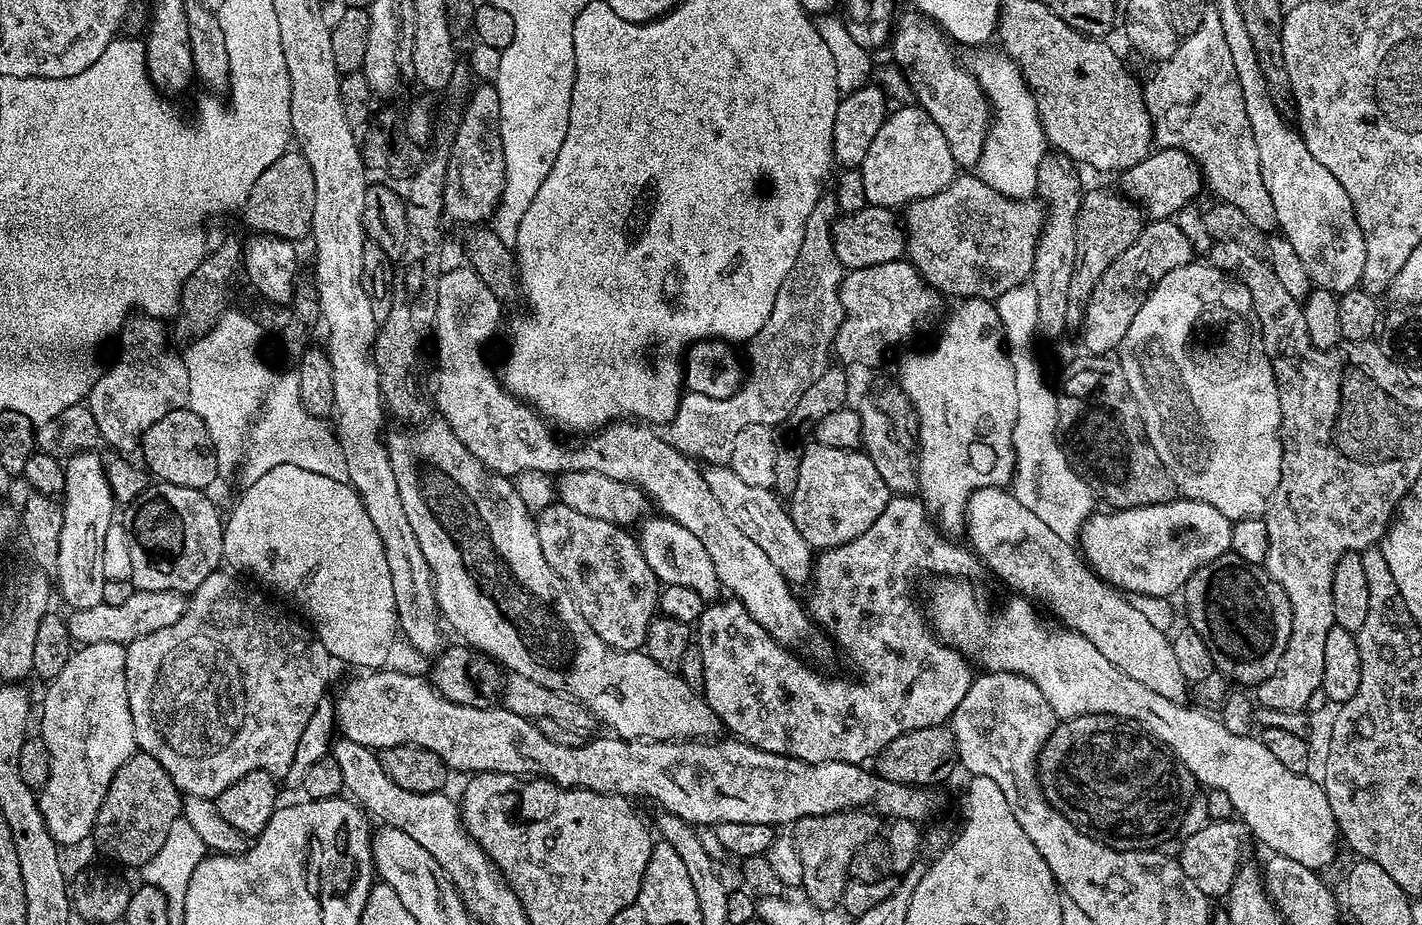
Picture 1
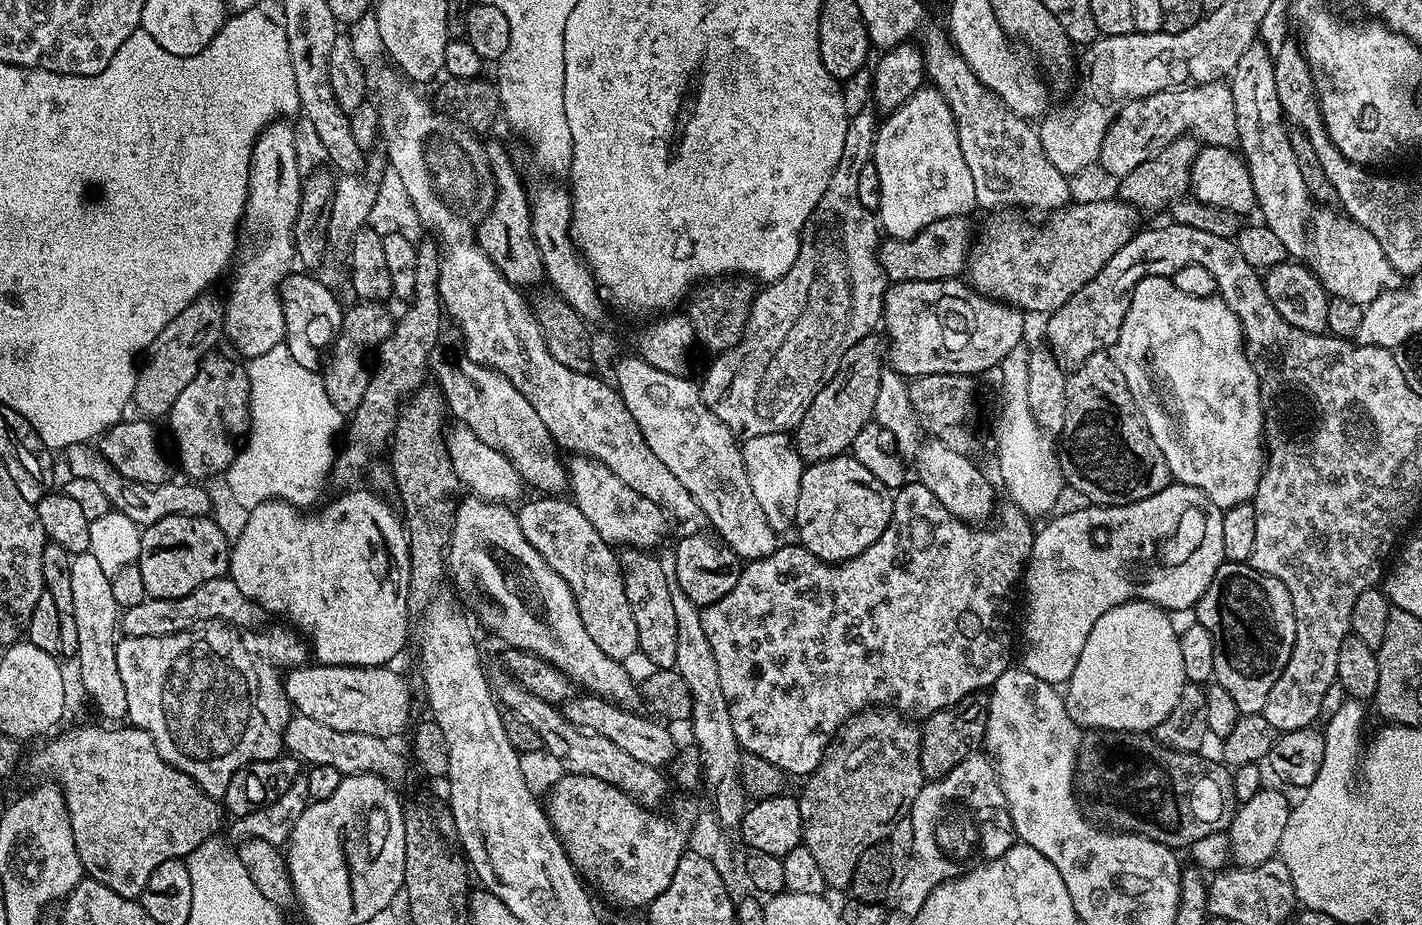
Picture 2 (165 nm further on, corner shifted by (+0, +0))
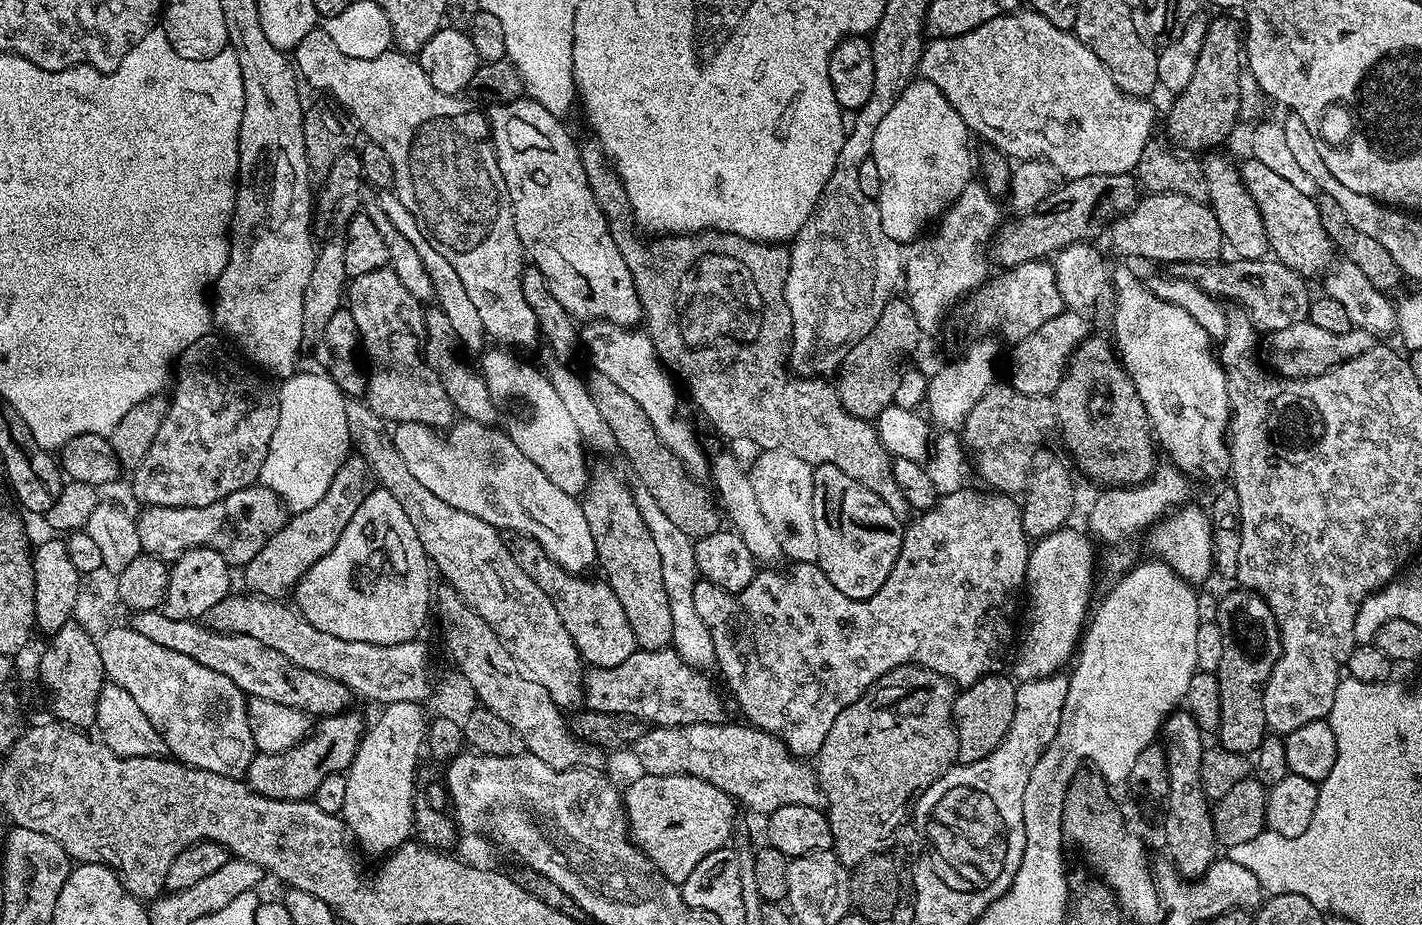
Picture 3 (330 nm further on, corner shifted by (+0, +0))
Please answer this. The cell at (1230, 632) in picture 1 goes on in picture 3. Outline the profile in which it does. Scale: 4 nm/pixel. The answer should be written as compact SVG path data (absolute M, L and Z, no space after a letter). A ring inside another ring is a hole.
M1243 586L1237 589L1237 592L1223 593L1220 596L1220 609L1216 615L1216 623L1222 630L1222 666L1218 666L1215 672L1222 698L1218 744L1226 750L1252 754L1264 741L1268 728L1264 713L1264 687L1280 657L1280 627L1275 614L1272 613L1272 607L1259 592L1251 591Z

